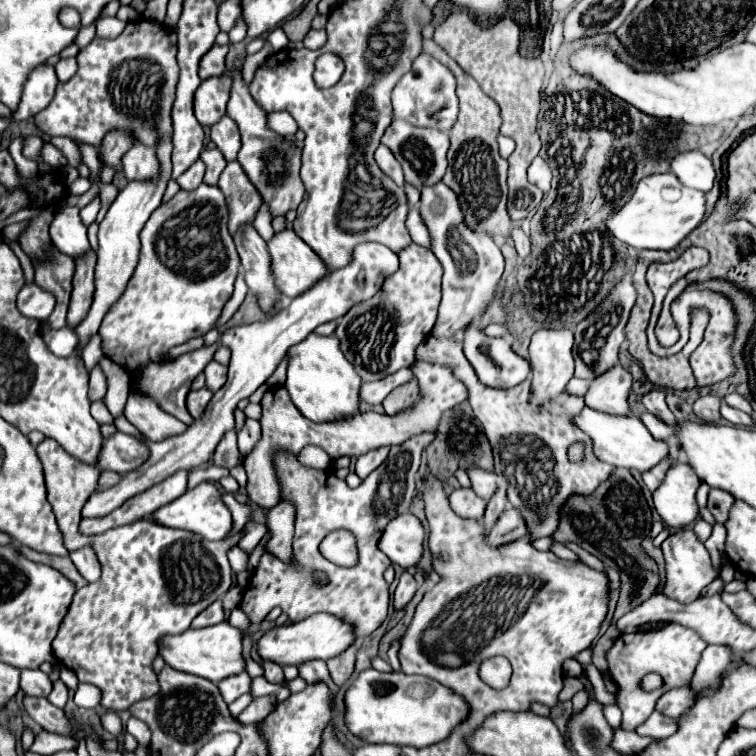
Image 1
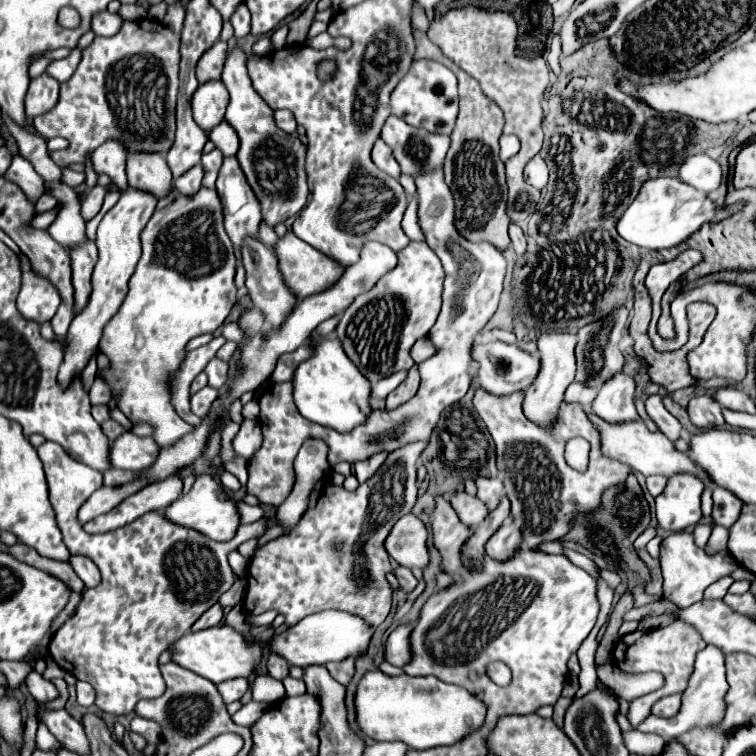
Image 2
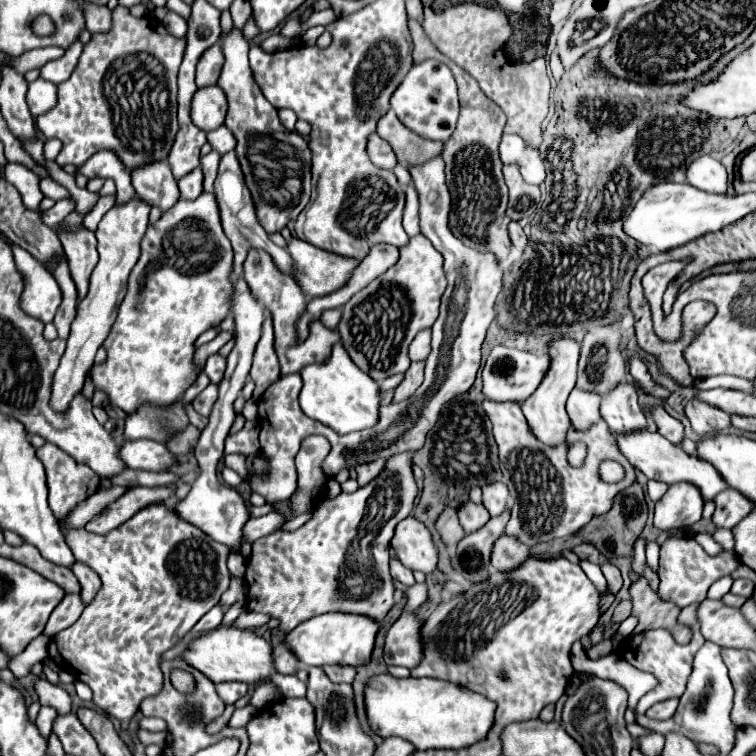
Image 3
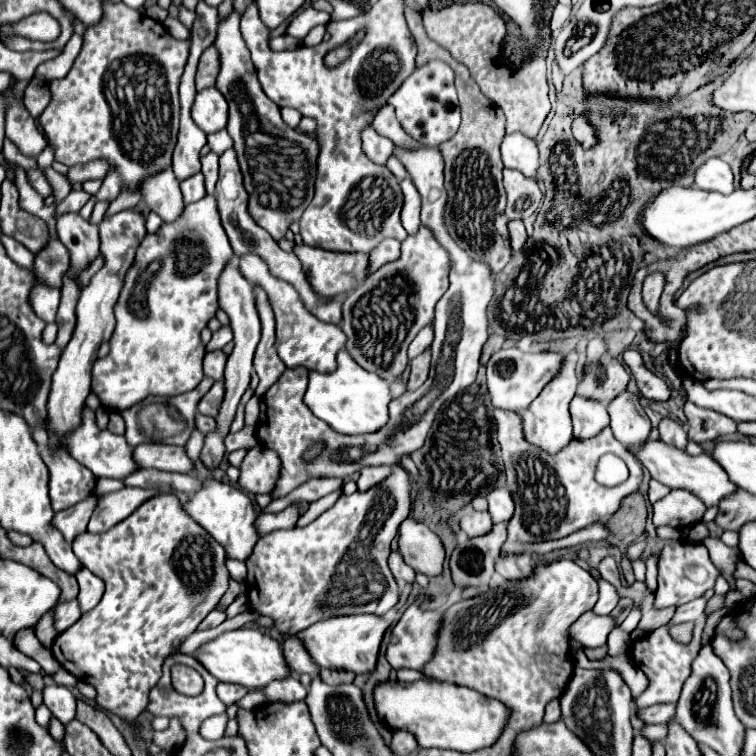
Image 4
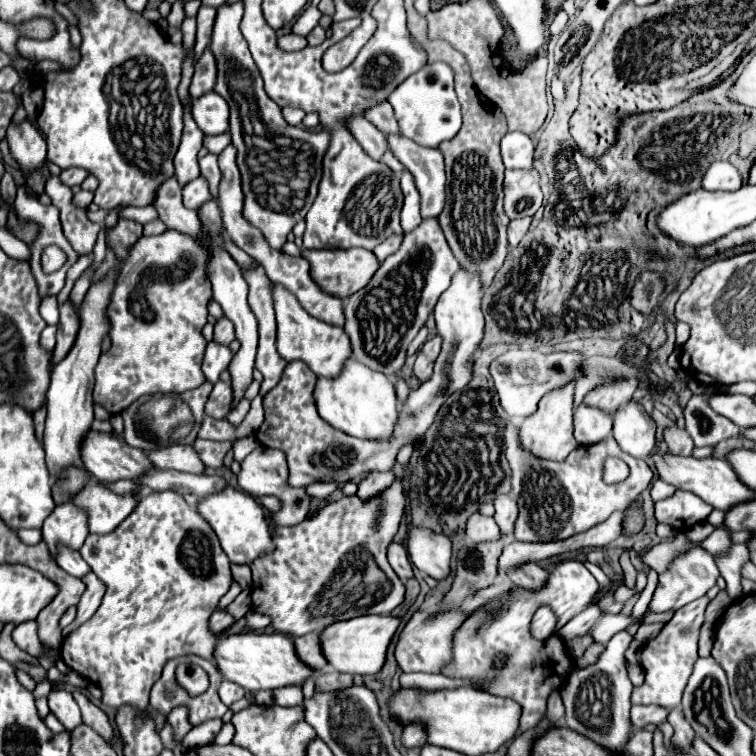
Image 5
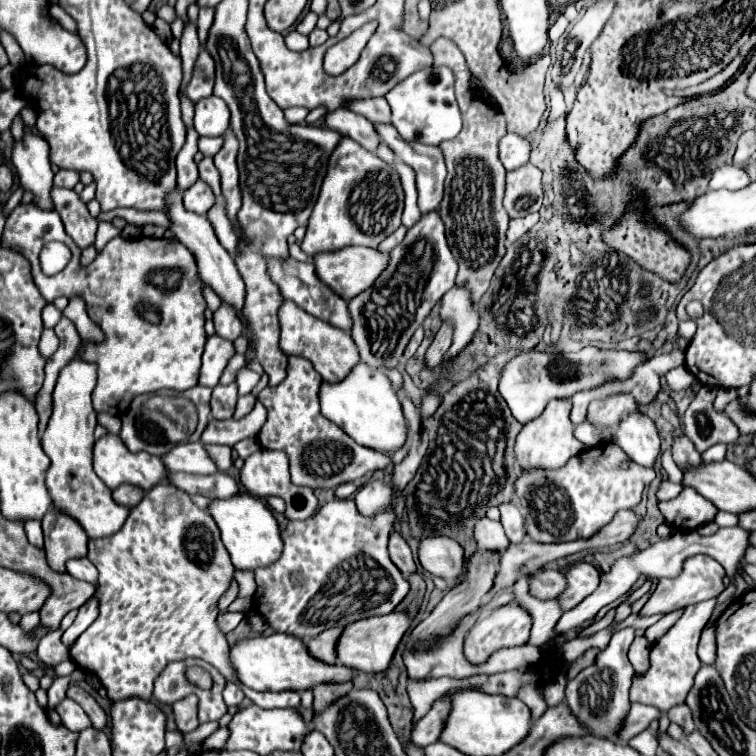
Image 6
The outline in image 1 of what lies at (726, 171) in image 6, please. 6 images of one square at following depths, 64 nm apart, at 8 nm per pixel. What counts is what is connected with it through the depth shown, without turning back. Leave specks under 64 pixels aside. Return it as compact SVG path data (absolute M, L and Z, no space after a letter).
M688 150L688 152L676 154L670 160L670 170L684 186L696 188L702 192L708 192L716 178L710 158L706 158L700 150Z

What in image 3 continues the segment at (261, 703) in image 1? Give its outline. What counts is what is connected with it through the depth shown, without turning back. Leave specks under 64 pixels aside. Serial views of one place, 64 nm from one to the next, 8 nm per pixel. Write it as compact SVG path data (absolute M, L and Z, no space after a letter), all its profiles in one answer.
M248 704L248 706L244 706L244 708L238 708L238 710L234 710L234 714L232 714L232 718L230 718L228 724L232 728L246 726L246 724L254 718L256 712L258 712L258 710L256 710L256 706L252 706L252 704Z

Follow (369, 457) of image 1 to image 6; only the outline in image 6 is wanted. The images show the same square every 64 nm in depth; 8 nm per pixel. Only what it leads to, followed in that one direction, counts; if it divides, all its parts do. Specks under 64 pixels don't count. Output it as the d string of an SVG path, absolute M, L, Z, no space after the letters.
M372 480L372 482L364 484L354 496L356 506L360 508L360 512L364 516L372 516L376 512L382 512L388 506L390 498L392 498L392 486L382 480Z

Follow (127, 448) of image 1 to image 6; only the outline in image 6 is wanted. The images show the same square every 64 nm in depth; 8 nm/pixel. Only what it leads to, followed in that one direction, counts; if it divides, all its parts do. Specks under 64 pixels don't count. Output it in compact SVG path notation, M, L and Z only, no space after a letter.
M202 442L194 444L176 444L172 450L160 456L162 464L170 472L188 472L188 474L212 474L218 468L208 458Z

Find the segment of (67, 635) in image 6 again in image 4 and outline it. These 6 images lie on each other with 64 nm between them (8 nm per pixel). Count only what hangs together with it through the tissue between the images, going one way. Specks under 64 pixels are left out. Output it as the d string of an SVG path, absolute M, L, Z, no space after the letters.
M80 568L76 572L76 580L80 586L80 594L78 594L80 608L82 612L88 612L100 602L100 596L104 594L104 582L96 574L92 574L88 568Z

